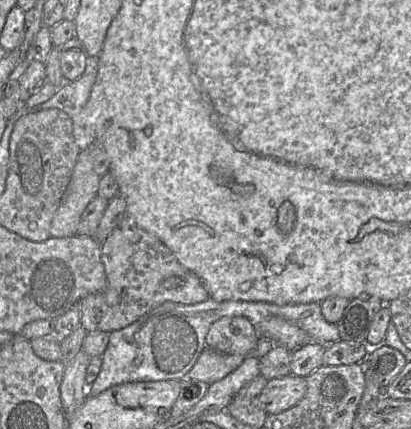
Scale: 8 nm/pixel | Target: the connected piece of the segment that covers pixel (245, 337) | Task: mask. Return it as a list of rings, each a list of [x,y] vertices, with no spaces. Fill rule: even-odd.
[[[222,317],[209,328],[206,347],[226,353],[248,356],[254,350],[260,334],[245,317]]]

